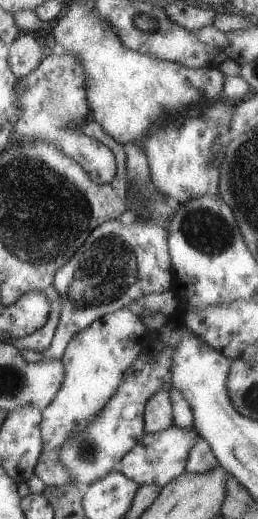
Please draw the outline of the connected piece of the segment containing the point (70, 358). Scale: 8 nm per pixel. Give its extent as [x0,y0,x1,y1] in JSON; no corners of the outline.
[34,306,151,487]

